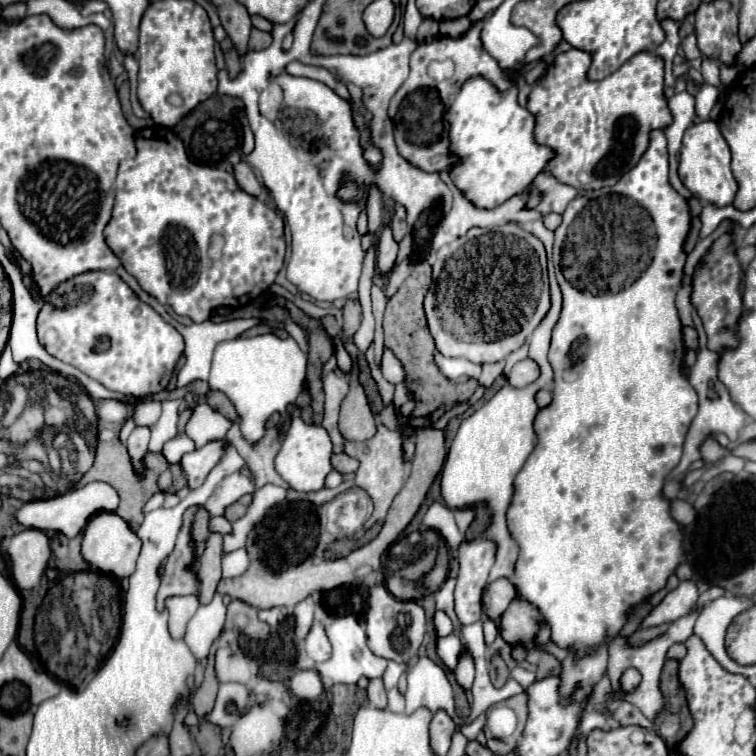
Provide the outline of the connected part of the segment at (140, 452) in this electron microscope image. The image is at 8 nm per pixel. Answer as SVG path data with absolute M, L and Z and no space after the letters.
M135 427L133 433L129 435L127 439L127 449L129 449L129 455L131 455L131 461L137 469L137 473L143 471L143 465L141 465L141 459L143 455L147 453L147 443L149 443L149 433L151 429L149 427Z

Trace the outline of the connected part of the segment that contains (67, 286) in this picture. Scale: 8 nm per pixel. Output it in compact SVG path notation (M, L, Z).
M85 271L57 287L37 319L39 341L47 353L89 373L89 377L101 381L107 389L129 397L143 399L167 387L183 355L185 341L115 271Z

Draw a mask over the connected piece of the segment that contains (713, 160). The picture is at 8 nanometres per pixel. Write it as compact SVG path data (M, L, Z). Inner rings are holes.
M699 121L693 123L683 137L681 155L679 155L679 177L683 185L699 195L703 201L715 203L715 205L729 205L735 199L737 193L737 181L731 173L731 149L725 141L725 137L719 131L717 121Z

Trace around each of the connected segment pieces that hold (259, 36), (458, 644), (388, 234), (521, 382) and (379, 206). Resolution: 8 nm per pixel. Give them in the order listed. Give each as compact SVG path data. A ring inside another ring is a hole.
M251 29L251 39L249 39L249 49L265 49L271 43L271 35L259 29Z
M455 633L437 639L437 655L441 657L441 661L443 661L451 671L457 669L457 663L459 663L459 659L461 659L463 651L465 651L463 641L461 641L459 635L455 635Z
M387 223L383 227L383 231L379 233L379 251L377 251L377 257L379 257L379 269L381 273L389 273L393 263L395 263L395 257L397 257L397 249L399 249L399 243L393 239L393 231L391 231L391 225Z
M523 359L523 361L515 363L513 369L511 369L511 373L507 375L509 385L515 387L515 389L523 389L523 387L531 385L537 377L539 377L539 367L531 359Z
M369 185L367 189L367 217L369 217L369 231L377 233L383 227L383 203L381 203L381 191L375 185Z

